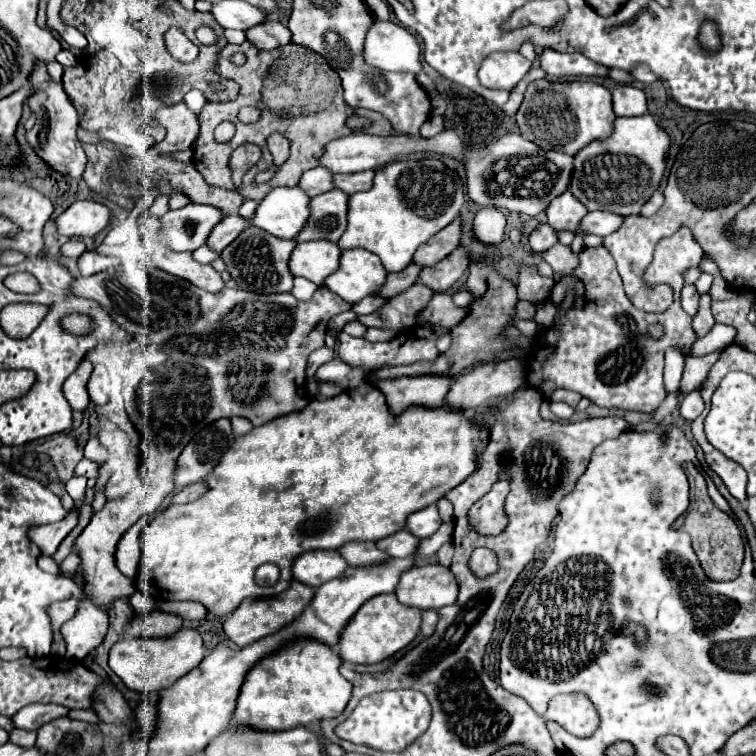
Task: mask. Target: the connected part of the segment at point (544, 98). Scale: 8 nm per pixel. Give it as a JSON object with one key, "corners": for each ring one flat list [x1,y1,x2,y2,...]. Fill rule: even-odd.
{"corners":[[544,79,528,85,524,101,516,113,516,125,522,137,530,139,542,149,554,149,568,155,576,155,592,139,608,137,612,131,612,95,606,87,594,81,572,83,548,83]]}

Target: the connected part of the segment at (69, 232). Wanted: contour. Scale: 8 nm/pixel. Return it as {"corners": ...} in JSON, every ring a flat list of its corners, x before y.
{"corners":[[74,201,58,219,56,229,66,237,94,237,110,219,108,207,98,201]]}

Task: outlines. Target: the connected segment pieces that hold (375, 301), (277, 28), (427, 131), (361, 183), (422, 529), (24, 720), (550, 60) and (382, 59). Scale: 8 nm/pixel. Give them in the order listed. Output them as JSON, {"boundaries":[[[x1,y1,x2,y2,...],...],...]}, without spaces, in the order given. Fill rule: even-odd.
{"boundaries":[[[364,297,360,303,356,303,356,305,352,305,352,311,356,313,356,315,364,315,364,313,374,313,376,309,380,309,382,305,386,303,386,299,380,299,380,297]],[[268,21,246,31,246,41,256,45,258,49,276,49,290,43,290,29,280,21]],[[432,115,432,117,424,123,424,127,422,127,422,131,420,131,420,137,422,137,422,139,430,139,430,137,438,135,442,129,444,129,444,119,442,119,440,115]],[[362,171,362,173,350,173,350,175,334,175,332,183,336,189,352,195,358,191,368,191,372,187,374,171]],[[432,505,432,507,424,507,424,509,408,515,406,529,416,537,430,537,440,527,440,523,442,521,438,517,438,509,436,509,436,505]],[[32,703,22,707,16,715,12,715,14,727,20,729,40,729,44,723,68,715,68,709,62,705,44,705,44,703]],[[544,49,540,53,540,67,548,77,606,77,608,69,592,63,580,53,558,53,554,49]],[[374,19,364,45,364,61,382,71,420,73,420,45,412,33,394,21]]]}

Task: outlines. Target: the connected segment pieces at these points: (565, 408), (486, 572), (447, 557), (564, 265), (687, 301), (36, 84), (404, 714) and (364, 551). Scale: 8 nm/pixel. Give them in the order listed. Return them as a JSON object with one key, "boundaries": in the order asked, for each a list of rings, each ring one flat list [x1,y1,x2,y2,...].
{"boundaries":[[[550,401,550,411,552,411,558,419,570,419,572,413,574,413,574,409,572,409,570,405,566,405,566,403,554,403,554,401]],[[478,547,476,551,472,551,468,567,478,579,486,579,498,571,498,559,492,551]],[[452,543,444,544,437,552,437,559,439,564,445,567,449,567,454,554,454,545]],[[556,243,556,247,550,247,550,251,544,253,544,261,554,269,556,275,568,277,578,267,578,253,574,253,568,245]],[[685,284,680,299,682,299,682,309,694,317,696,309,698,309,698,291,696,291,696,287,693,284]],[[36,63,32,69,32,75,28,79,28,85,32,87,32,95,28,97,28,105,32,113,36,115,36,125,28,133,28,143,34,149,34,153,54,171,62,175,70,175,74,179,82,177,84,165,86,165,86,155,80,147,80,141,76,137,78,129,78,111,70,103,68,95,62,89,62,83,54,83,52,77,48,77,46,63]],[[382,691,364,697,352,715,336,725,336,735,344,741,366,745,384,753,400,753,428,729,432,711,428,699,418,691]],[[346,543,346,547,338,549,344,559,348,559,348,565,360,567,360,565,372,565,388,559,388,555,380,549,376,549,374,543]]]}

